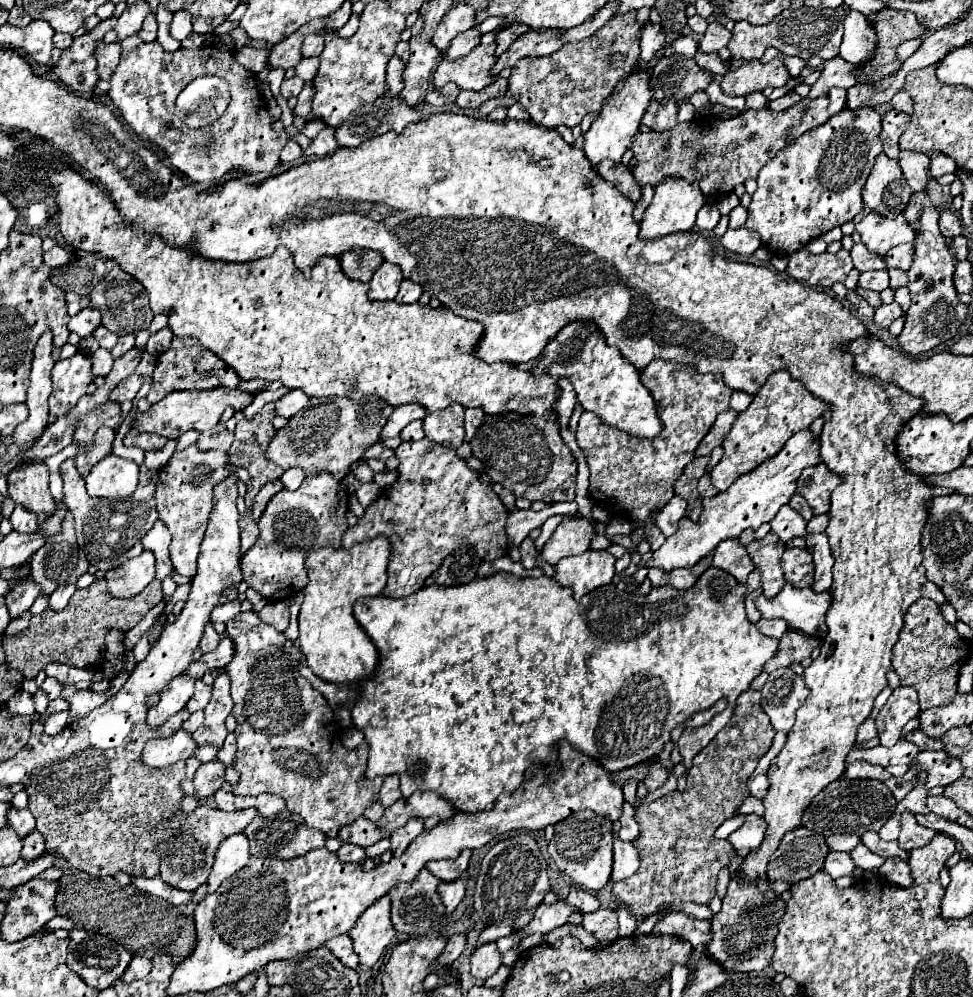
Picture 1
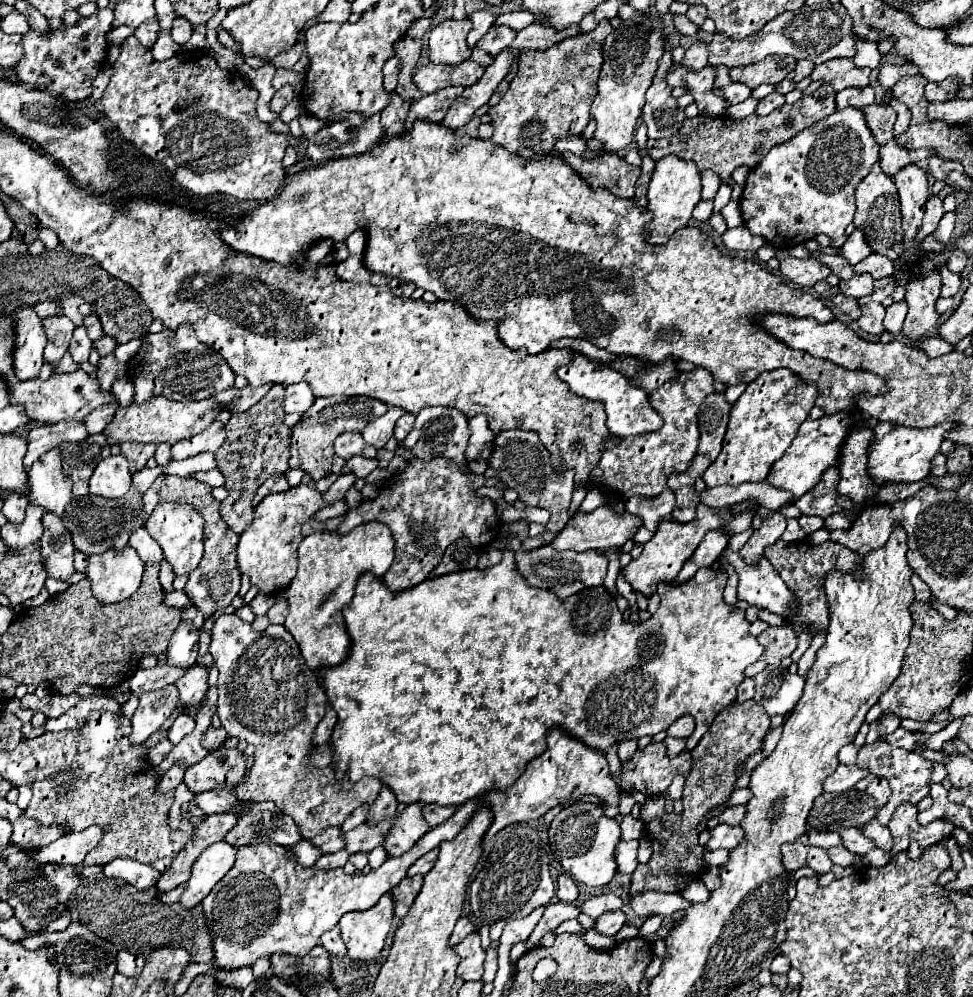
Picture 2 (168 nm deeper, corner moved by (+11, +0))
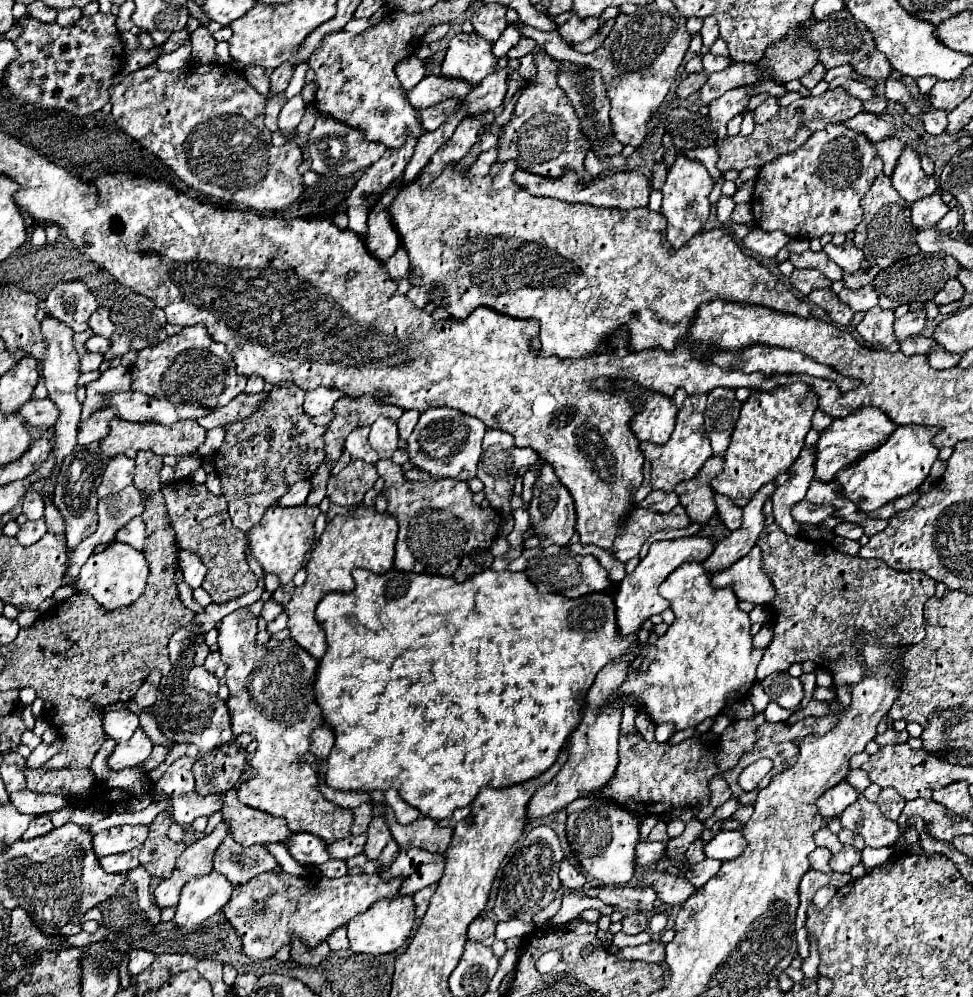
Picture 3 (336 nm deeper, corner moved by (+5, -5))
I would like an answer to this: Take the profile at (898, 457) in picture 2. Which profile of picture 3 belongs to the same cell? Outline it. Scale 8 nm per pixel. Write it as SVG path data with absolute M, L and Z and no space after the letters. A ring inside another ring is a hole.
M897 426L895 432L875 450L865 452L859 460L847 468L843 468L835 478L843 486L845 496L861 510L871 512L881 508L887 502L893 502L913 490L917 490L925 478L933 462L939 458L939 448L935 448L933 438L939 434L939 428L927 426Z

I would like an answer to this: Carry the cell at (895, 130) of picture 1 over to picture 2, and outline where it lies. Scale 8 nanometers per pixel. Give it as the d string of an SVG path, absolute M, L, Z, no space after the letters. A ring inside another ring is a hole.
M867 105L861 109L871 129L877 145L887 143L893 139L893 125L895 125L895 111L889 105Z

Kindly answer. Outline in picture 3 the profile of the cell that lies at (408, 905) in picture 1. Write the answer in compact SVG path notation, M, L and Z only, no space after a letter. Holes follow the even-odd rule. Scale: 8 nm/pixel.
M433 884L433 886L427 886L427 888L423 888L423 890L419 890L419 892L413 894L413 900L415 900L415 918L417 918L417 920L423 918L425 910L427 910L427 904L429 904L429 898L433 896L435 888L437 888L437 886Z

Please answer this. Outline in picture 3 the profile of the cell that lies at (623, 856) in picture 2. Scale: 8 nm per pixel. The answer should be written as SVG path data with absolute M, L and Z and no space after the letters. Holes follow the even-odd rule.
M649 840L639 842L635 846L635 866L639 866L639 868L651 866L663 856L663 852L665 852L665 846L659 842L649 842Z

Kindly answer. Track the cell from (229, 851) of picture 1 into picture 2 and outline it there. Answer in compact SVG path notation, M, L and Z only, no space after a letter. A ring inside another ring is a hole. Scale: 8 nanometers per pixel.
M225 841L209 845L193 863L193 871L187 881L187 887L179 897L181 907L193 909L195 905L199 905L233 867L235 855L237 855L237 847Z

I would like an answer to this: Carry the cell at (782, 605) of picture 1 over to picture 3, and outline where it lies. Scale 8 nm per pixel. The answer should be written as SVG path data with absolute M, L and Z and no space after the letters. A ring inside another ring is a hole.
M755 546L747 556L737 560L731 568L713 574L711 584L715 584L715 588L729 586L729 588L733 588L733 592L739 600L745 600L751 604L761 604L761 606L771 604L777 596L777 592L771 584L771 578L763 572L759 546Z

